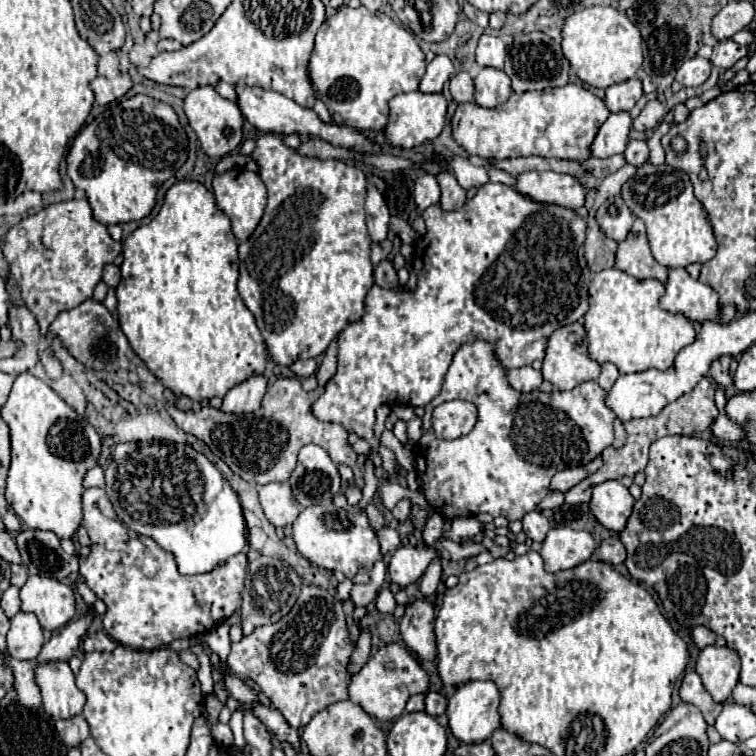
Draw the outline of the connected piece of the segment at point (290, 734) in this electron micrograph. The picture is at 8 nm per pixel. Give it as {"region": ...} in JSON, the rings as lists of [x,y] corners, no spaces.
{"region":[[[259,704],[259,706],[255,708],[255,714],[261,718],[261,722],[267,726],[267,730],[269,730],[277,740],[289,740],[289,742],[295,744],[295,746],[301,744],[297,730],[293,730],[293,728],[285,722],[285,718],[283,718],[283,714],[281,714],[279,710],[273,710],[273,708],[267,708],[267,706]]]}

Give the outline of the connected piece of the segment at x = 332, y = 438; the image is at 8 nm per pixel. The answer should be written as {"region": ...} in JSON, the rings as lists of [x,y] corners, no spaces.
{"region":[[[277,378],[263,398],[261,408],[257,414],[227,414],[217,408],[201,408],[201,410],[179,410],[173,404],[165,404],[165,410],[175,420],[175,424],[193,434],[195,438],[203,440],[209,450],[221,458],[237,476],[253,484],[269,484],[269,482],[287,482],[291,476],[297,454],[305,444],[323,446],[323,450],[331,456],[335,464],[355,466],[357,454],[347,440],[347,430],[333,422],[321,422],[313,416],[311,406],[315,398],[323,394],[319,386],[313,392],[305,392],[297,378]]]}

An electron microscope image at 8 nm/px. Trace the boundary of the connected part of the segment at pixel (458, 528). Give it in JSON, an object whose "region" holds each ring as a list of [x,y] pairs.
{"region":[[[467,516],[467,518],[453,520],[451,530],[445,532],[443,538],[453,540],[453,542],[459,542],[459,540],[461,540],[461,534],[469,534],[469,540],[471,540],[471,538],[475,538],[479,532],[481,532],[481,524],[479,524],[473,516]]]}

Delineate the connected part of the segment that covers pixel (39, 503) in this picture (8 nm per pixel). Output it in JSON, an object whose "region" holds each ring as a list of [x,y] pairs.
{"region":[[[29,372],[17,376],[1,418],[11,428],[11,468],[5,498],[33,530],[51,530],[59,540],[75,538],[81,520],[85,474],[97,466],[101,438],[95,428],[65,404],[43,380]]]}

